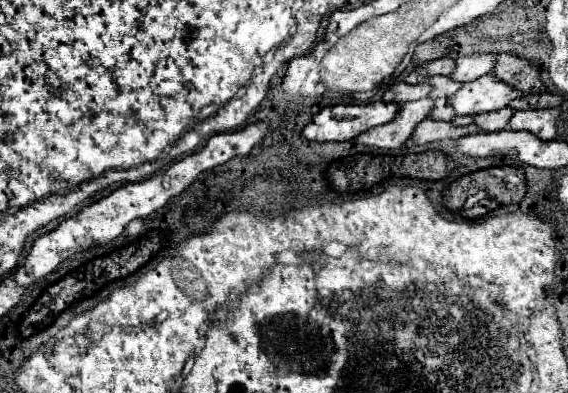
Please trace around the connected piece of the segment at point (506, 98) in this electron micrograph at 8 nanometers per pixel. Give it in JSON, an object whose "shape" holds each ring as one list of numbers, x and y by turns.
{"shape":[[487,74,469,84,463,84,453,94,451,104,459,116,477,116,501,110,515,98,521,98,521,92]]}

